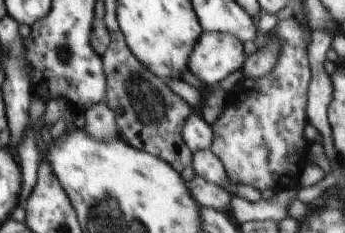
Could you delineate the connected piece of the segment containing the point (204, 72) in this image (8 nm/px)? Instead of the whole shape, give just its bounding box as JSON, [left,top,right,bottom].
[189,31,245,86]

